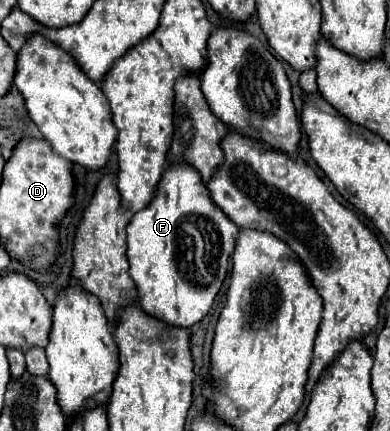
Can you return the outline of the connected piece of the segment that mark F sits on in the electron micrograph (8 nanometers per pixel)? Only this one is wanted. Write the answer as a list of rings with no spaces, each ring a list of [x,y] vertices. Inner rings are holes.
[[[175,164],[173,168],[167,168],[157,186],[155,200],[145,210],[139,210],[127,226],[127,258],[129,274],[137,286],[137,306],[175,328],[191,328],[211,310],[213,300],[227,276],[229,256],[233,254],[239,234],[239,228],[223,214],[221,208],[215,206],[209,190],[199,180],[199,172],[195,172],[189,164]]]

